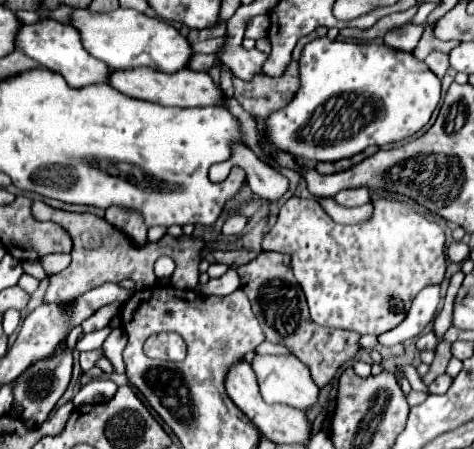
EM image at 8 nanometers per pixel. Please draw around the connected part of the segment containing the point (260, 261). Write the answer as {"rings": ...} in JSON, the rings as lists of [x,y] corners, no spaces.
{"rings":[[[261,253],[247,265],[241,265],[237,269],[237,273],[241,279],[241,289],[247,293],[249,301],[253,305],[253,313],[259,319],[267,341],[287,345],[291,349],[291,353],[309,367],[311,377],[319,387],[331,383],[337,369],[345,361],[355,357],[355,353],[359,351],[357,333],[323,329],[309,319],[305,295],[301,291],[301,285],[295,281],[295,277],[291,273],[291,263],[289,263],[287,255]]]}

